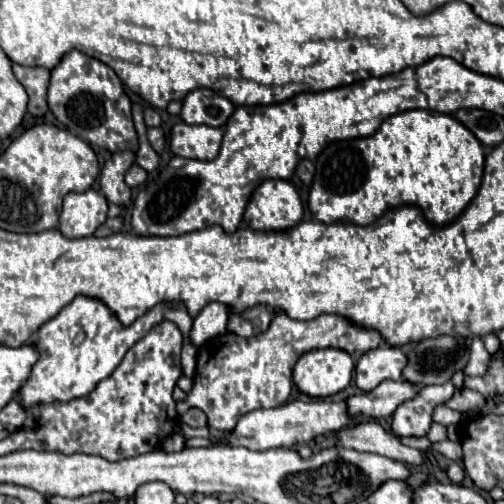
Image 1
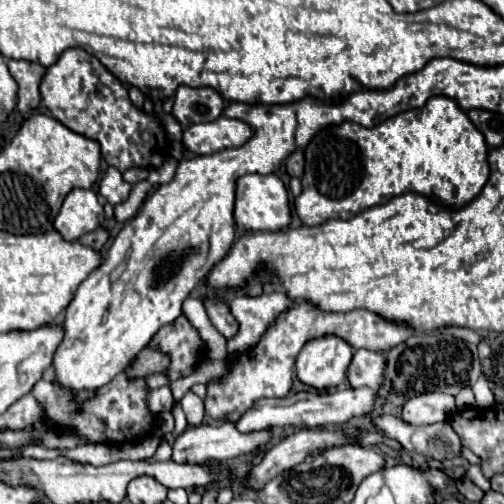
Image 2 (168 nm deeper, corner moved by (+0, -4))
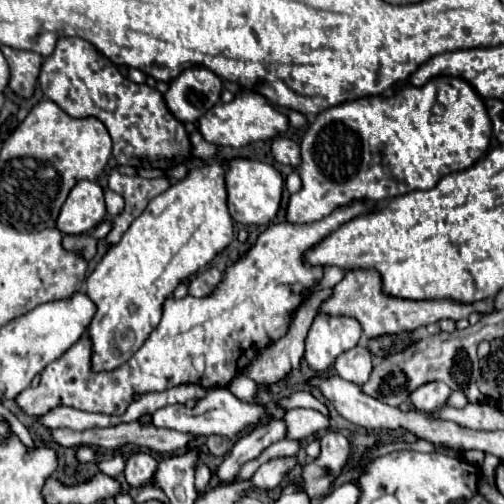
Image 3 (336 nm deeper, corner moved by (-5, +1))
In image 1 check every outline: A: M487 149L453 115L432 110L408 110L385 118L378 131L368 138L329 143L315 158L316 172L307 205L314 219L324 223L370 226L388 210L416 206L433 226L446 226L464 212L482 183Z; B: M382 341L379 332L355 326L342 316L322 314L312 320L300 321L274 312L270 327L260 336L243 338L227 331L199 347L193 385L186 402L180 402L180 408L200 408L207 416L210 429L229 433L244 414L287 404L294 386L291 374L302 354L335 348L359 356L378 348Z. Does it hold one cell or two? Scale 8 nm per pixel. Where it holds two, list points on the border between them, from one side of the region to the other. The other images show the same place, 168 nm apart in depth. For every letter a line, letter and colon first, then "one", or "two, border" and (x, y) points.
A: one
B: one

